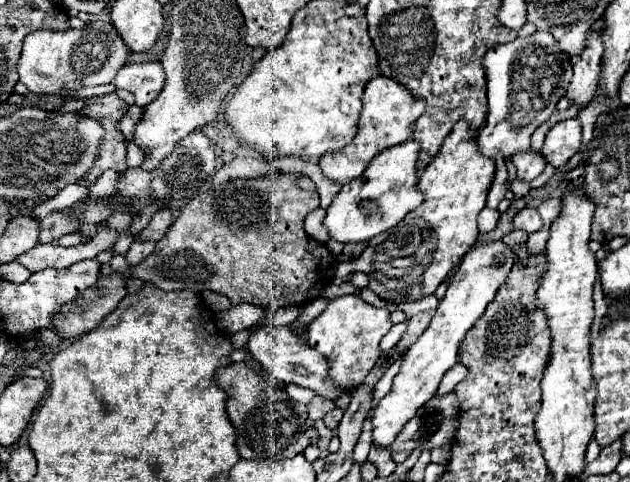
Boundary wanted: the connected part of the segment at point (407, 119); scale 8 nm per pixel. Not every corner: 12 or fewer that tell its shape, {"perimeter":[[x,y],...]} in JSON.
{"perimeter":[[371,79],[355,139],[319,159],[341,185],[411,139],[425,109],[393,79]]}

